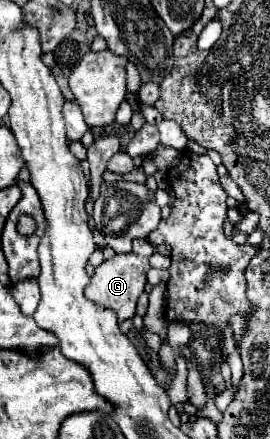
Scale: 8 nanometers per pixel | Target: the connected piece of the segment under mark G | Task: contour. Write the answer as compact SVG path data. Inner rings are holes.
M144 238L134 240L134 248L132 248L130 254L114 256L112 260L106 260L100 266L96 266L96 272L90 278L88 290L84 294L88 296L88 300L94 300L96 304L102 304L106 308L112 308L118 314L120 322L128 320L128 318L134 318L138 296L144 292L144 286L148 282L146 280L146 272L150 270L148 258L152 254L154 254L154 246L148 240L144 240Z

